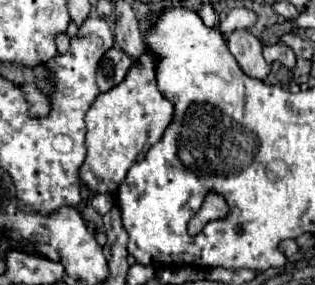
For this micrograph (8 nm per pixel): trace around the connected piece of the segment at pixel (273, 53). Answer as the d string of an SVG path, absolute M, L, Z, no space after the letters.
M281 44L265 46L263 54L265 54L265 60L267 60L267 62L275 62L275 60L277 60L277 62L281 62L285 68L289 68L289 70L293 70L295 64L297 64L297 58L295 58L293 50L287 48L287 46L281 46Z

